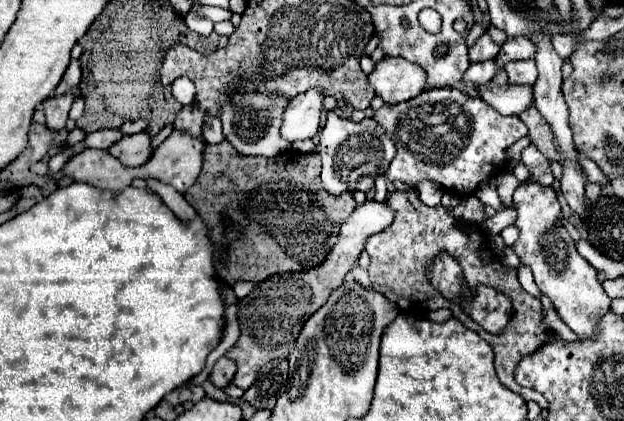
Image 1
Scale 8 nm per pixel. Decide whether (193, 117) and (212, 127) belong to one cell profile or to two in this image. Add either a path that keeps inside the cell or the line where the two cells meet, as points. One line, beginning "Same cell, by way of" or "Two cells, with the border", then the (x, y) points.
Two cells, with the border (200, 137), (200, 135), (202, 134), (202, 125), (204, 124), (206, 115)

